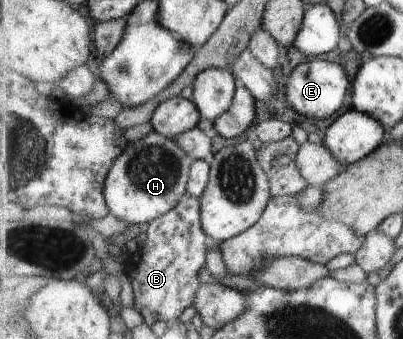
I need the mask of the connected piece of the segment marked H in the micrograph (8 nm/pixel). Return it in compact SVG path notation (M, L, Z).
M155 130L137 142L129 142L123 154L113 163L104 184L104 195L110 212L117 218L122 218L132 224L143 224L143 222L149 224L152 220L163 216L175 208L184 194L188 192L193 161L178 142Z

